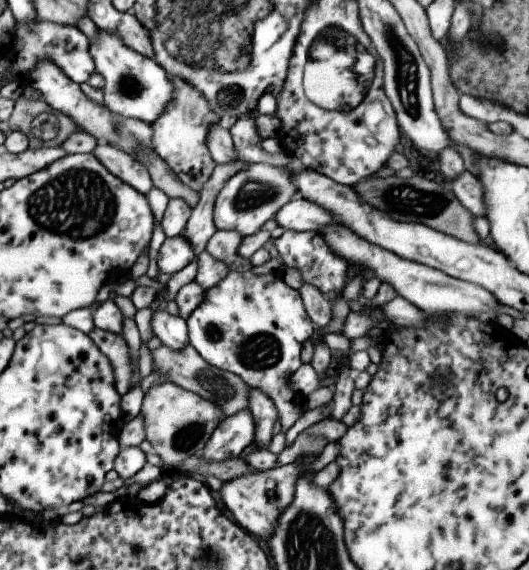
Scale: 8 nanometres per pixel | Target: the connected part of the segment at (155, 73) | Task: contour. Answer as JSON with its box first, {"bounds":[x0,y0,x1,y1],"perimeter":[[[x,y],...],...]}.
{"bounds":[87,29,173,123],"perimeter":[[[97,29],[95,39],[87,39],[89,55],[95,66],[94,72],[103,77],[103,104],[111,113],[121,117],[139,119],[143,123],[153,123],[161,111],[165,111],[165,103],[173,97],[173,85],[165,72],[152,58],[147,58],[131,47],[123,45],[123,41],[115,33],[107,33]]]}

